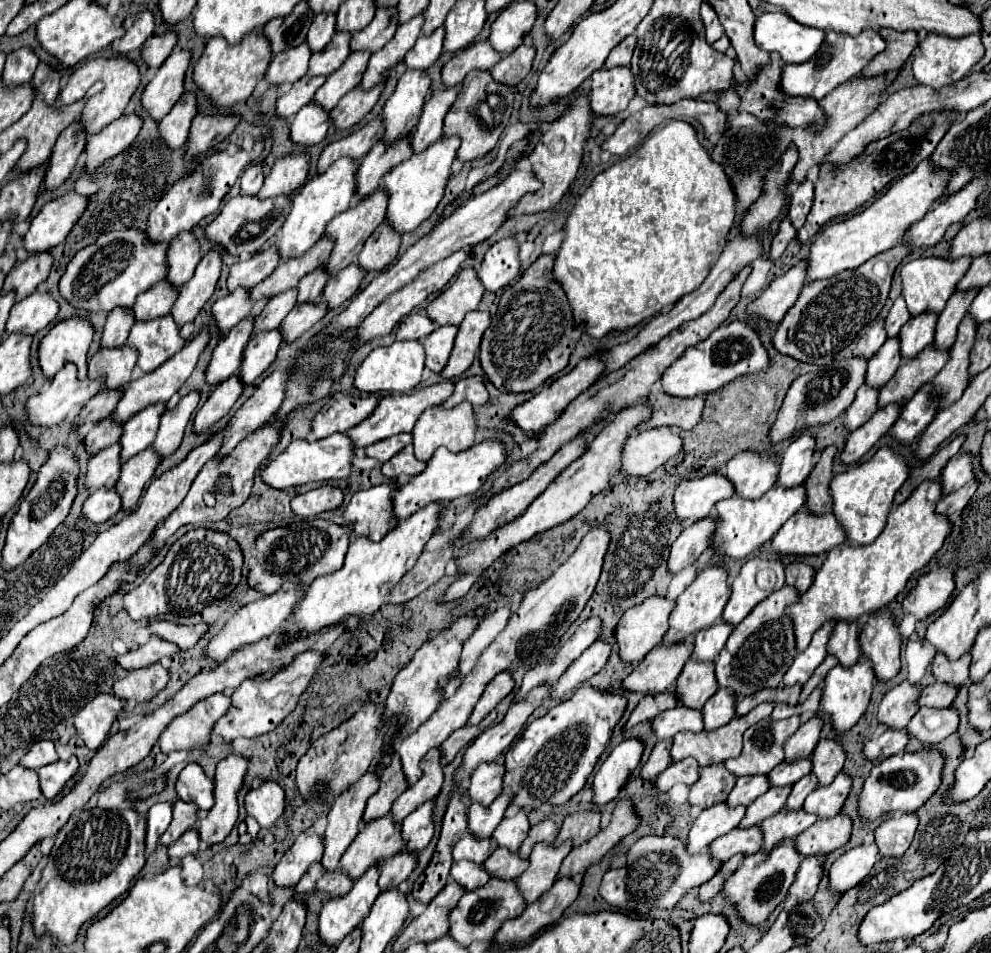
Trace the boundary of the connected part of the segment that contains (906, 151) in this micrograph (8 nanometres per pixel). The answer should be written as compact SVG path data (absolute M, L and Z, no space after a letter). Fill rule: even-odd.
M957 111L923 113L903 133L893 133L891 137L883 141L875 141L875 145L869 145L859 157L855 157L855 161L851 161L851 165L847 165L847 169L833 173L833 169L827 169L827 165L821 165L819 179L815 183L815 201L805 225L797 233L799 241L807 241L829 219L847 215L859 209L865 201L875 197L877 191L883 191L889 183L901 179L901 175L911 173L923 159L929 157L929 153L943 139L943 135L951 127L951 123L957 119L957 115L959 115Z

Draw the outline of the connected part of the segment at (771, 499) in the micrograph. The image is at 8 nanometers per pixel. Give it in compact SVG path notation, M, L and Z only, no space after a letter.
M773 485L763 497L749 501L749 499L741 499L741 497L729 497L719 501L719 505L715 505L717 513L719 513L719 527L715 531L715 535L711 537L711 549L719 555L719 557L747 557L751 551L755 551L757 547L761 547L765 541L769 541L779 529L781 525L795 515L803 505L807 503L807 495L803 487L791 487L785 489L781 485Z

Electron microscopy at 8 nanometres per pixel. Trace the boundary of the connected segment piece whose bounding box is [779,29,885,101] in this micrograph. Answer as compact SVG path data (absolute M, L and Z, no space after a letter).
M863 29L857 37L851 37L847 33L827 31L823 45L815 53L815 57L811 57L811 61L805 61L799 65L785 65L781 69L779 91L787 97L813 97L819 101L827 93L831 93L835 87L839 87L841 83L849 81L859 71L863 71L863 67L883 49L885 49L883 39L879 37L875 29Z

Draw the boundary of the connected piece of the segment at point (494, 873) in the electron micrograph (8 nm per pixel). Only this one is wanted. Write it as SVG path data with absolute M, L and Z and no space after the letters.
M497 847L483 865L491 873L491 877L517 879L527 869L529 859L521 859L519 853L511 853L509 849Z

